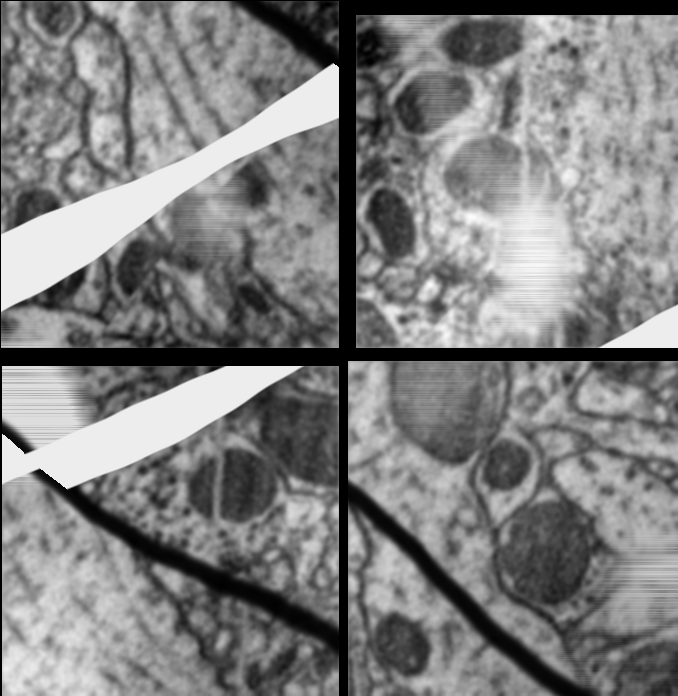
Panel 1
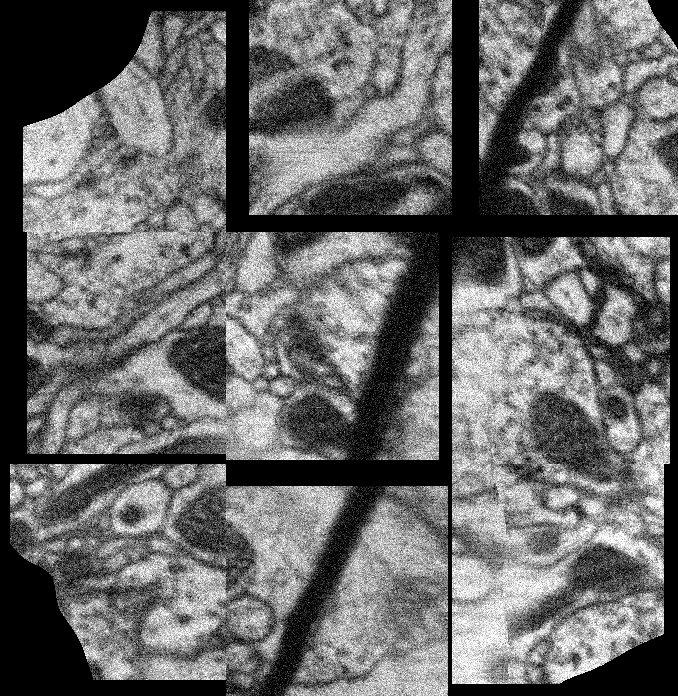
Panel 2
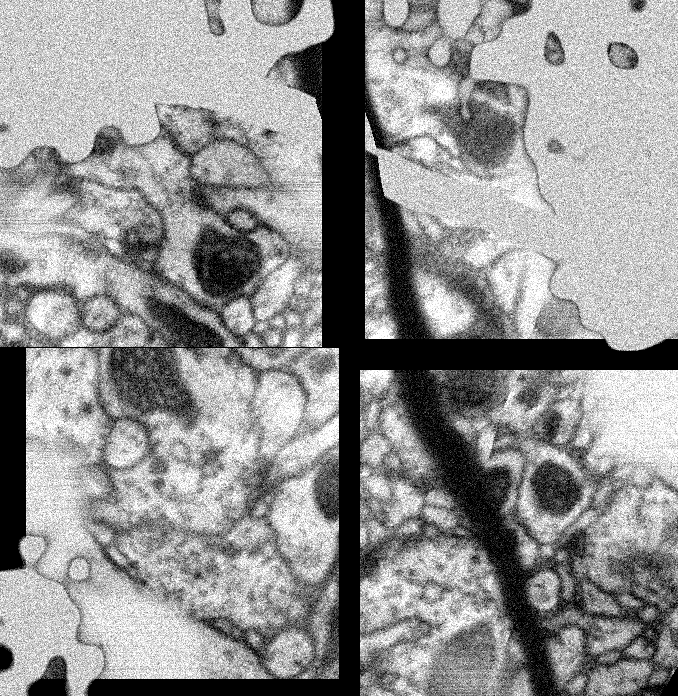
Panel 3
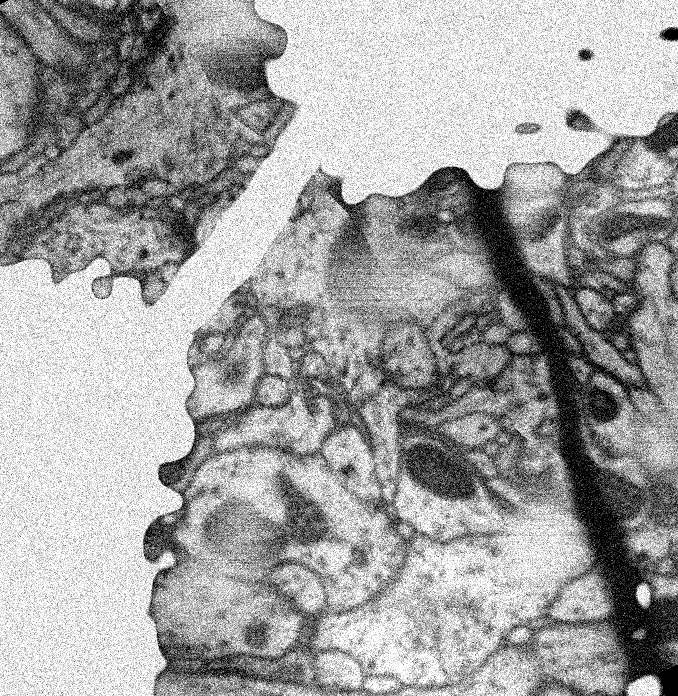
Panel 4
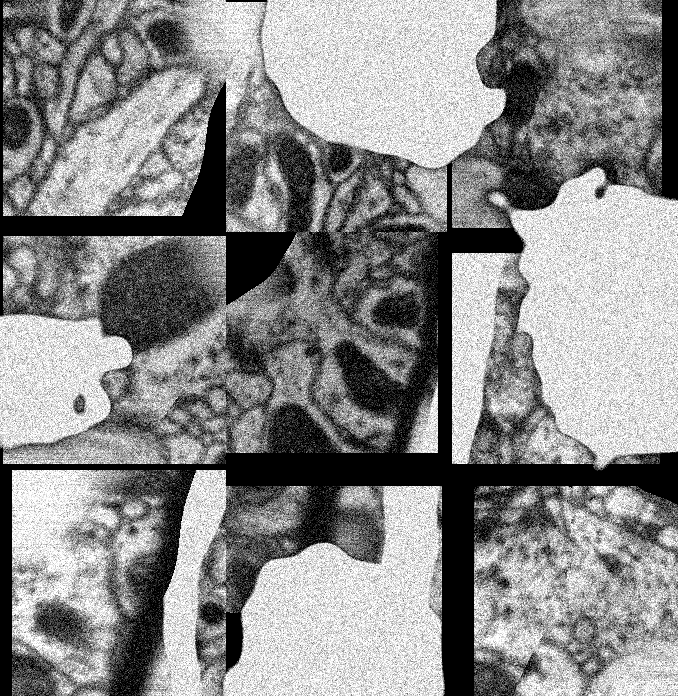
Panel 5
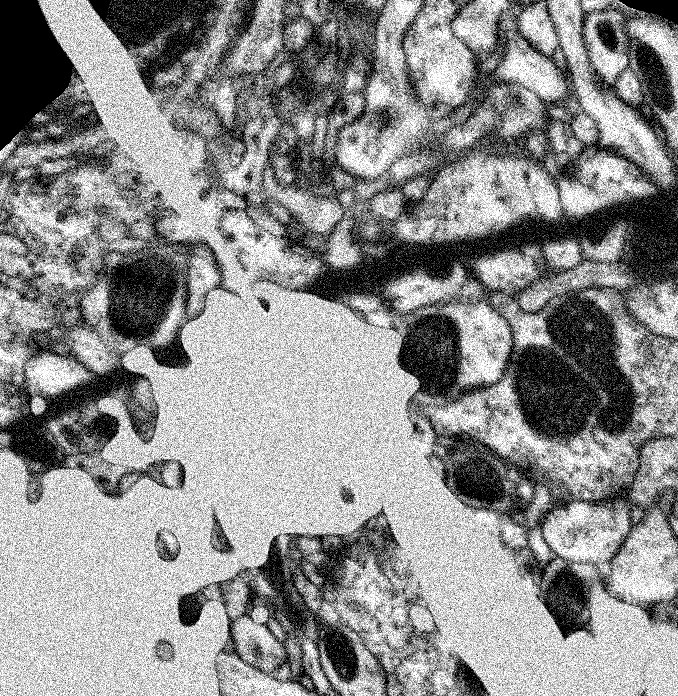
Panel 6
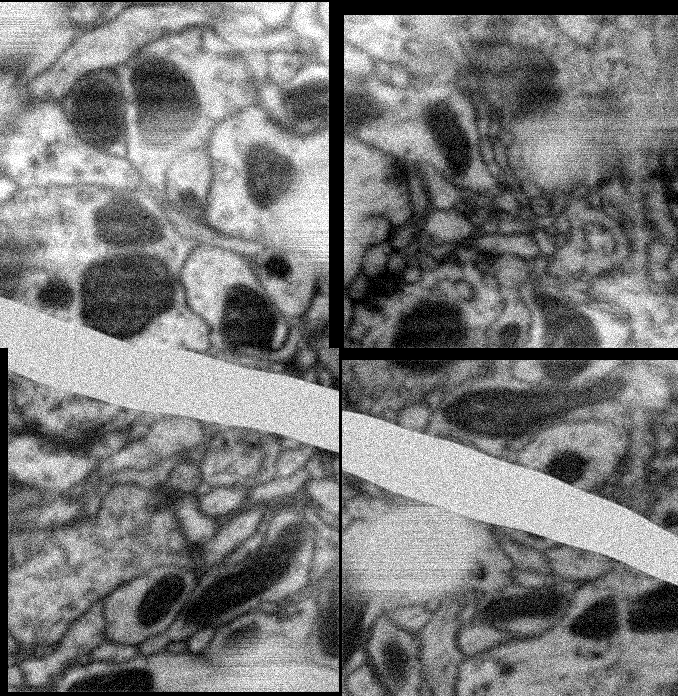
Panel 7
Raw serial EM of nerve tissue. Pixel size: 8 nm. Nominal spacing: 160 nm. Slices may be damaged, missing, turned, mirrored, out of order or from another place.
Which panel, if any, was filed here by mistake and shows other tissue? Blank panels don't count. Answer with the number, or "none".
1

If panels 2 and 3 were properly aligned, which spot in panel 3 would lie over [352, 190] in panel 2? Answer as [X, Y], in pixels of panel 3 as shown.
[423, 253]

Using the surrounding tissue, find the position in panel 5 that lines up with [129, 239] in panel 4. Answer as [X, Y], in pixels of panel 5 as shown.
[501, 373]

